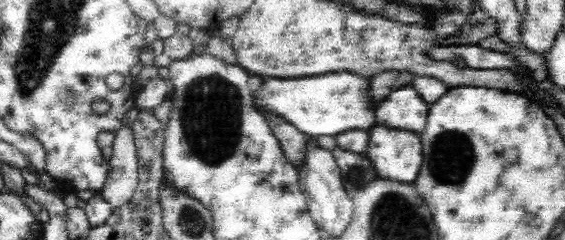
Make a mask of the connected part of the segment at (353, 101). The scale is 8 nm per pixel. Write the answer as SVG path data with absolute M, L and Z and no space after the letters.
M339 70L336 74L321 74L303 78L262 78L253 97L258 112L280 116L308 137L348 132L350 129L370 131L376 124L375 108L368 94L368 78Z

